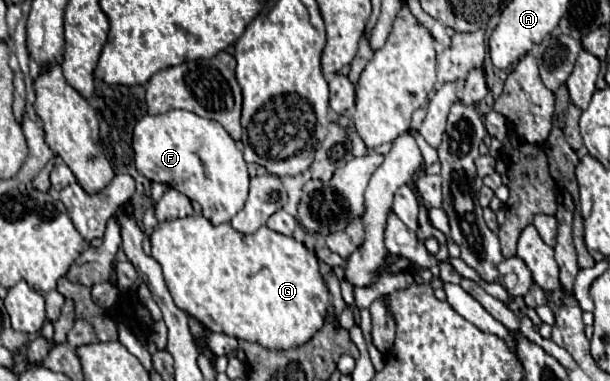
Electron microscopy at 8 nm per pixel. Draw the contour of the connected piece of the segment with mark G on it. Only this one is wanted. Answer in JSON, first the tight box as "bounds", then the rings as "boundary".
{"bounds":[151,215,331,349],"boundary":[[[191,215],[159,223],[151,235],[151,247],[151,255],[163,269],[175,305],[215,333],[253,341],[267,349],[301,347],[323,327],[327,311],[331,309],[331,295],[321,277],[315,253],[293,237],[271,231],[267,225],[251,235],[243,235],[229,223],[213,227],[203,215]]]}

